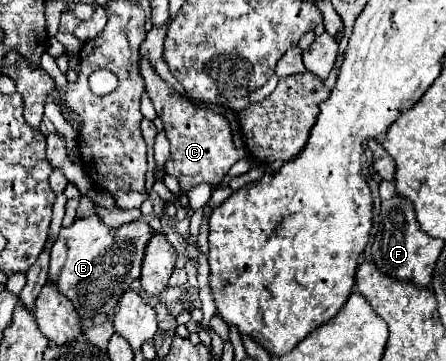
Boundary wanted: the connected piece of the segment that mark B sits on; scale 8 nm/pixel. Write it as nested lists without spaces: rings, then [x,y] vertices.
[[[99,215],[75,219],[73,225],[61,227],[49,265],[49,281],[73,301],[81,321],[93,319],[97,313],[111,313],[121,295],[139,279],[141,263],[153,231],[145,219],[137,219],[119,227],[103,225]]]

